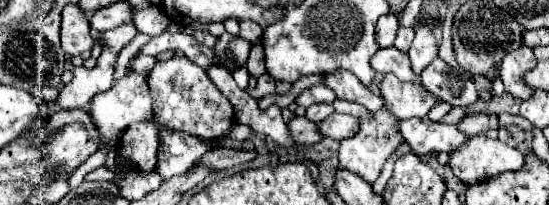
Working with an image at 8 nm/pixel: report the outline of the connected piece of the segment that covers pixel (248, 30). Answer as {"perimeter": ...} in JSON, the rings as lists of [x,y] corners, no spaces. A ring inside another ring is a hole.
{"perimeter":[[[235,19],[237,23],[239,23],[239,35],[241,37],[247,37],[247,41],[251,43],[251,45],[257,45],[261,43],[261,33],[263,33],[263,29],[259,23],[255,23],[255,21],[251,21],[251,19]]]}

